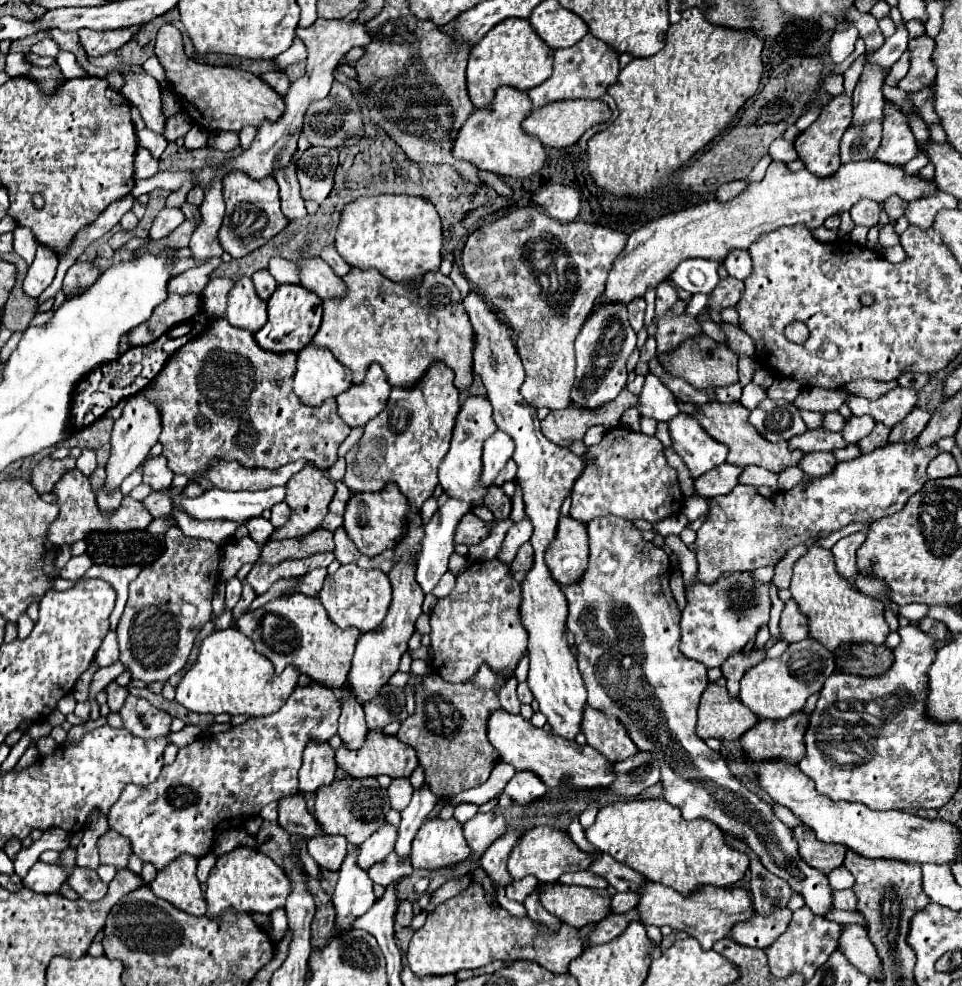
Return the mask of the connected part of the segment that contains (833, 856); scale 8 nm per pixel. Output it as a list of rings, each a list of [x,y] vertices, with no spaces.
[[[806,825],[794,827],[792,835],[798,841],[798,853],[800,853],[800,857],[810,867],[816,867],[816,869],[820,869],[822,873],[828,875],[832,869],[836,869],[838,865],[842,865],[844,855],[846,855],[846,847],[844,845],[818,841],[816,835],[812,833],[812,829],[808,829]]]

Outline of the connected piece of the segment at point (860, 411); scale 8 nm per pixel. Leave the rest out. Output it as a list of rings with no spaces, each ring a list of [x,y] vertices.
[[[898,385],[878,399],[852,397],[848,405],[852,409],[852,415],[870,415],[874,417],[874,421],[880,421],[892,429],[916,407],[916,401],[918,395],[914,389],[906,389]]]

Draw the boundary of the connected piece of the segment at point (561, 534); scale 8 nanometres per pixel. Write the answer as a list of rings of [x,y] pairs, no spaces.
[[[560,515],[556,537],[548,545],[544,559],[552,577],[560,585],[570,585],[572,581],[580,581],[588,561],[586,525],[572,517]]]

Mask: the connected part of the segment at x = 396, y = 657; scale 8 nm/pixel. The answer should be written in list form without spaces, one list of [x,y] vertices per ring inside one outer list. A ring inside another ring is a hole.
[[[410,507],[408,509],[406,535],[394,547],[394,565],[388,573],[388,579],[390,579],[390,585],[392,585],[392,603],[390,603],[388,615],[374,631],[368,631],[358,639],[352,669],[350,669],[348,681],[346,681],[346,685],[356,693],[356,697],[362,703],[372,699],[380,691],[380,685],[388,683],[390,675],[398,671],[400,657],[406,653],[408,641],[414,633],[414,623],[422,613],[424,591],[420,589],[420,585],[416,581],[416,565],[414,565],[418,553],[422,551],[422,537],[424,537],[424,521],[420,517],[420,511]]]

